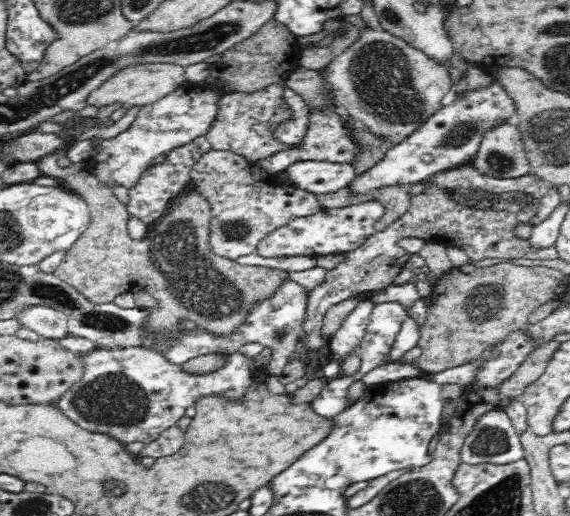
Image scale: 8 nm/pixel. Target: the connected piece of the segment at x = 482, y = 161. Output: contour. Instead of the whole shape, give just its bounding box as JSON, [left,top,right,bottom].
[470,121,531,178]

